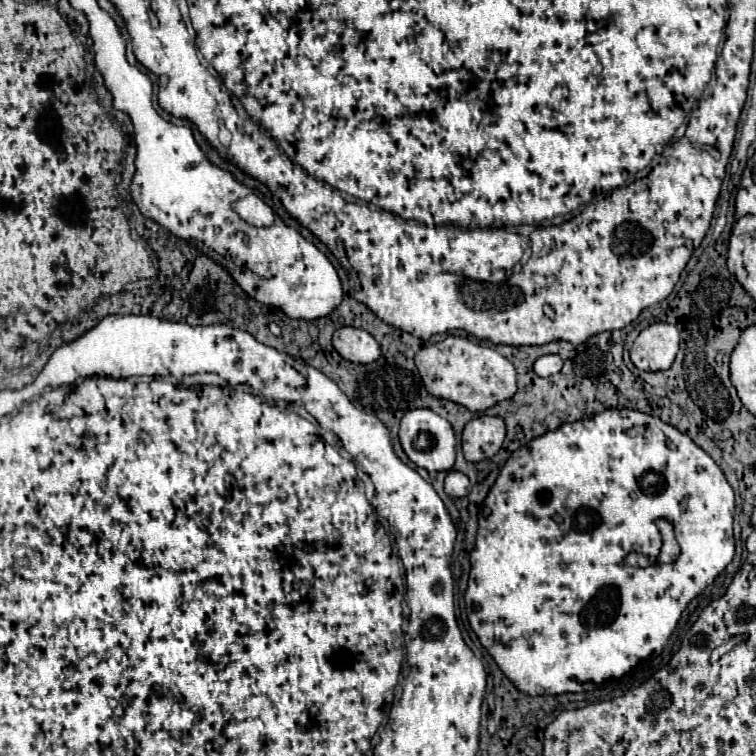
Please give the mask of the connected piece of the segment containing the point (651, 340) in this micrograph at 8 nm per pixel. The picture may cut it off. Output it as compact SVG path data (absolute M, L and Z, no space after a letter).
M652 323L636 337L630 359L640 371L662 371L668 369L678 353L680 335L670 323Z

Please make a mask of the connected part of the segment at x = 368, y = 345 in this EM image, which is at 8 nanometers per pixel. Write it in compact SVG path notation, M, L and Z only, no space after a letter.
M340 327L334 331L332 345L344 359L354 363L372 363L380 357L380 345L364 329Z

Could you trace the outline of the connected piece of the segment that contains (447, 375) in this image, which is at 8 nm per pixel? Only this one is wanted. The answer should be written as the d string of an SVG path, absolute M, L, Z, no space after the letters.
M448 335L444 341L422 347L416 353L416 367L420 371L426 391L436 399L448 399L466 407L468 411L486 411L500 401L512 399L518 391L516 385L516 367L496 353L470 338Z

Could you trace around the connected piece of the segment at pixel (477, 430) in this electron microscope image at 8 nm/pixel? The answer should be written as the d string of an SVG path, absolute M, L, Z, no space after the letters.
M478 417L464 427L462 451L468 463L492 459L506 437L506 427L500 417Z

